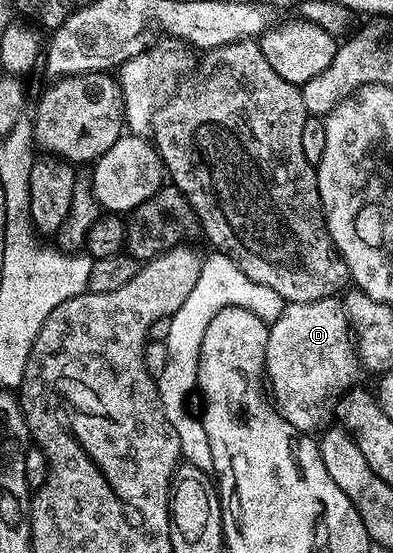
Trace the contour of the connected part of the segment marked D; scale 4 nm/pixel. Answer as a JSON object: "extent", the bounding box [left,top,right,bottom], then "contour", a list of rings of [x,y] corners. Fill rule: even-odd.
{"extent":[265,298,363,433],"contour":[[[337,298],[306,304],[286,303],[278,320],[269,324],[265,363],[267,384],[281,417],[291,422],[291,426],[295,426],[300,432],[320,433],[326,427],[325,420],[334,419],[341,397],[360,381],[357,379],[363,373],[363,361],[351,339],[351,321],[346,315],[344,303]]]}

